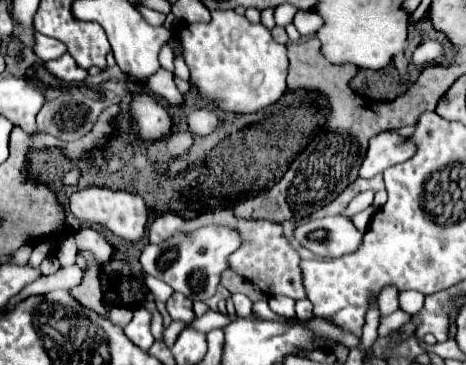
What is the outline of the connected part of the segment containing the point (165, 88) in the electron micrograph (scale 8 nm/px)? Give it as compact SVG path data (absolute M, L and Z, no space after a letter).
M160 68L144 83L148 90L167 99L172 105L183 104L183 95L179 92L174 82L173 73Z

